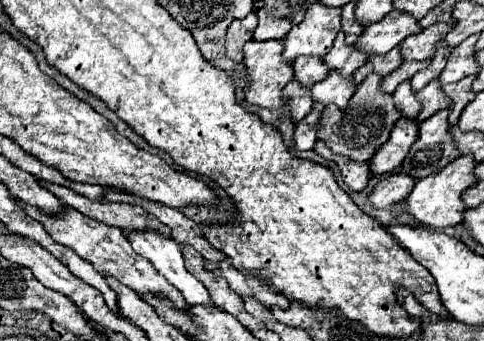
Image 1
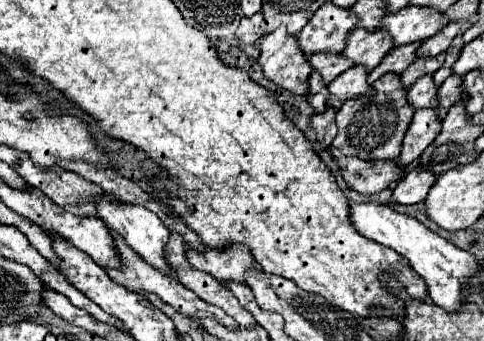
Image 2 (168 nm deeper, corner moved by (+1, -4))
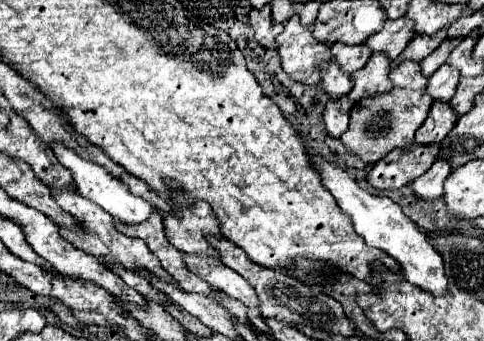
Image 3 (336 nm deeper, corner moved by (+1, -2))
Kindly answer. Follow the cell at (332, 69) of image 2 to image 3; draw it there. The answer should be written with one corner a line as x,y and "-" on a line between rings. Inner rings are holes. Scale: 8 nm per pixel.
334,43
330,47
334,61
340,65
340,69
344,73
354,73
358,71
362,65
366,65
368,57
372,55
372,51
366,45
344,45
344,43

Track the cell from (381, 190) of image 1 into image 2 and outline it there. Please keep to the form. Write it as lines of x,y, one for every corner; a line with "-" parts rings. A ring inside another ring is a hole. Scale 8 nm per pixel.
416,169
410,171
394,189
394,201
400,205
414,205
414,203
422,203
430,191
430,187
434,185
436,175
432,171
426,169

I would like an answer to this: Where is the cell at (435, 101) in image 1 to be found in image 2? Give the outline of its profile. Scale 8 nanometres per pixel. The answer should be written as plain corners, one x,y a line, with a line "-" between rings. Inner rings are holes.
450,75
440,85
438,97
440,97
440,105
436,107
436,111
438,111
438,117
444,119
446,113
448,113
448,109
462,99
462,77
460,75

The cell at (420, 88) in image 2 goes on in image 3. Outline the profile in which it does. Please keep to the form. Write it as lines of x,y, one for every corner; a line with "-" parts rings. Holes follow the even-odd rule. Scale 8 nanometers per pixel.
442,65
430,79
428,79
428,87
426,87
426,93
434,99
434,101
450,101
454,91
456,91
456,85
458,85
458,71
454,67
448,67
448,65

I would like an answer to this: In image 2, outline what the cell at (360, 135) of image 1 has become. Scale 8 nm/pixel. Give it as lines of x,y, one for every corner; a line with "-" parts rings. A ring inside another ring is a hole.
398,73
380,77
372,87
376,89
376,95
362,97
362,99
350,99
336,113
338,135
332,141
332,147
342,151
344,155
354,155
364,161
398,159
400,149
402,149
402,139
414,115
414,107
406,99
408,89
400,83

